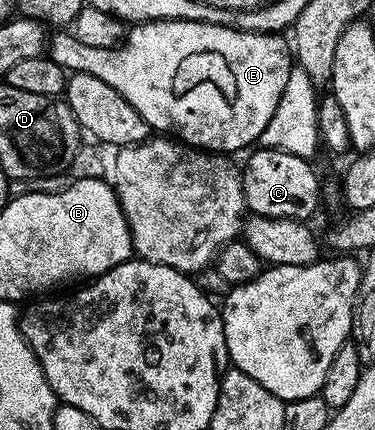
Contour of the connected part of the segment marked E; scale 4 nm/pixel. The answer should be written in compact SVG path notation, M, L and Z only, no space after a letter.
M163 18L162 20L141 22L133 25L131 29L127 31L124 41L114 46L91 46L90 44L82 44L76 38L75 33L56 32L51 35L50 41L46 47L46 54L47 57L54 60L54 64L58 64L65 72L98 76L98 80L110 84L110 88L114 88L114 92L118 92L122 95L138 112L138 116L142 116L142 118L146 120L148 126L153 131L163 132L173 139L202 150L233 152L232 150L240 150L243 146L249 145L248 147L251 147L253 143L259 139L260 133L266 128L266 124L270 124L270 116L274 116L274 112L278 108L278 100L282 100L282 88L286 88L286 80L294 68L294 58L290 53L289 43L285 41L285 39L284 43L280 38L283 37L276 32L260 34L256 30L235 30L233 26L219 26L218 24L199 22L198 20Z

